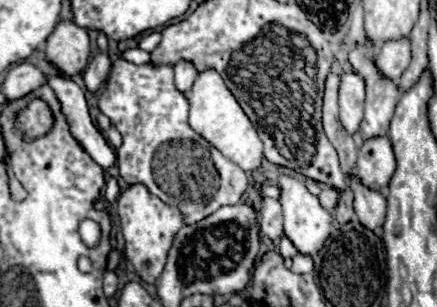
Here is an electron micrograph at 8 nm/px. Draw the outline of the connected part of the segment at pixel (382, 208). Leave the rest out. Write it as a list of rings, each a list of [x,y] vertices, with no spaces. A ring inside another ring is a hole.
[[[352,177],[352,191],[354,191],[354,211],[364,227],[376,231],[384,225],[386,219],[386,199],[380,191],[370,191]]]

